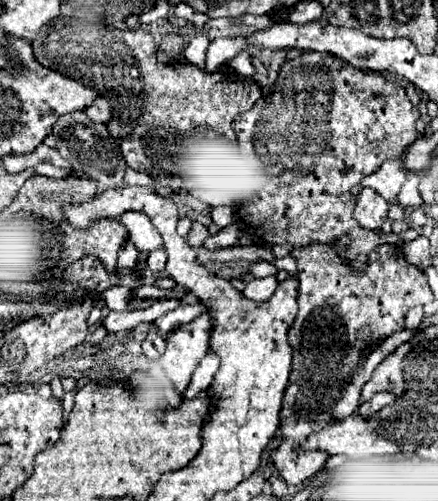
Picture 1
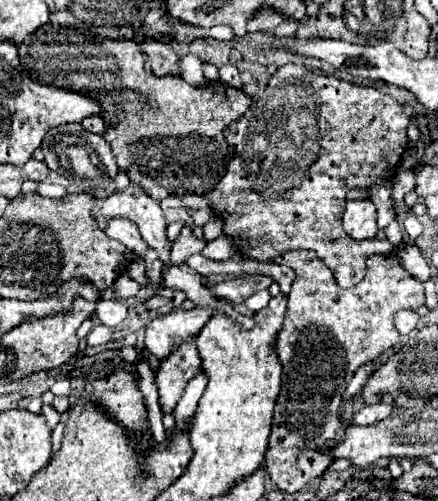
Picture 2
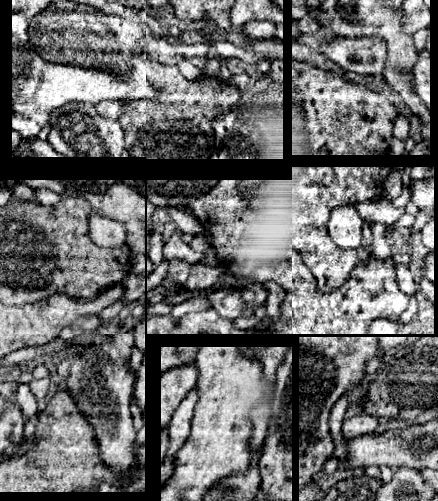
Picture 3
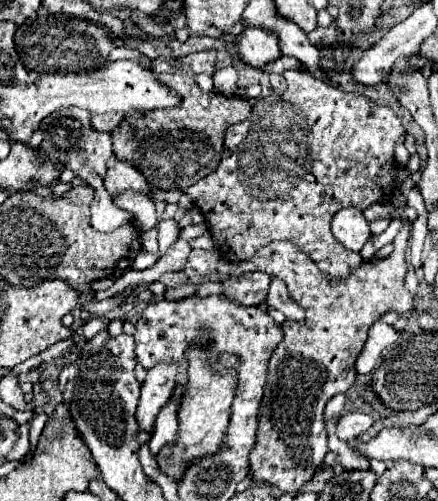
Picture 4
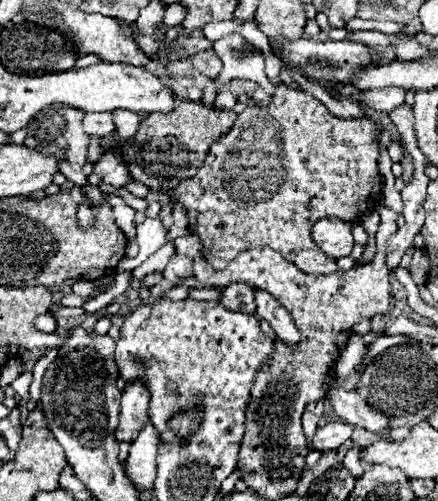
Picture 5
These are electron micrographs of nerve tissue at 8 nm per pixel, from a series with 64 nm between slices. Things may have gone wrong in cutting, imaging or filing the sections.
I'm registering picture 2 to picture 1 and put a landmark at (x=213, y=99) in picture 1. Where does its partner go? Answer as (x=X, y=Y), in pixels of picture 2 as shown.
(x=202, y=109)

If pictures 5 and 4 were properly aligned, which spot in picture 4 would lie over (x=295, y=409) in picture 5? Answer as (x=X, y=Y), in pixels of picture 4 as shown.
(x=316, y=402)

